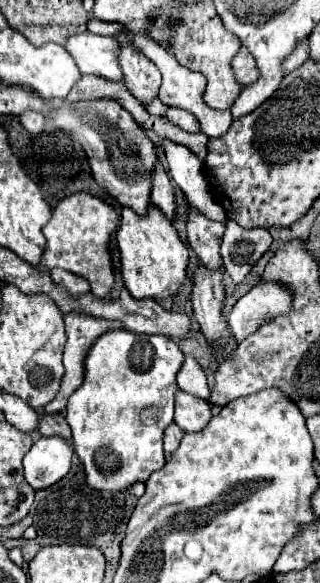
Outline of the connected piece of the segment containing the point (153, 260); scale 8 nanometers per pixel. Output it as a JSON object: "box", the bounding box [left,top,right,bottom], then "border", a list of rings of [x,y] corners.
{"box":[115,204,189,298],"border":[[[149,204],[145,216],[133,212],[131,208],[123,208],[115,240],[121,252],[123,280],[133,298],[167,298],[179,290],[185,280],[189,252],[175,226],[157,206]]]}

